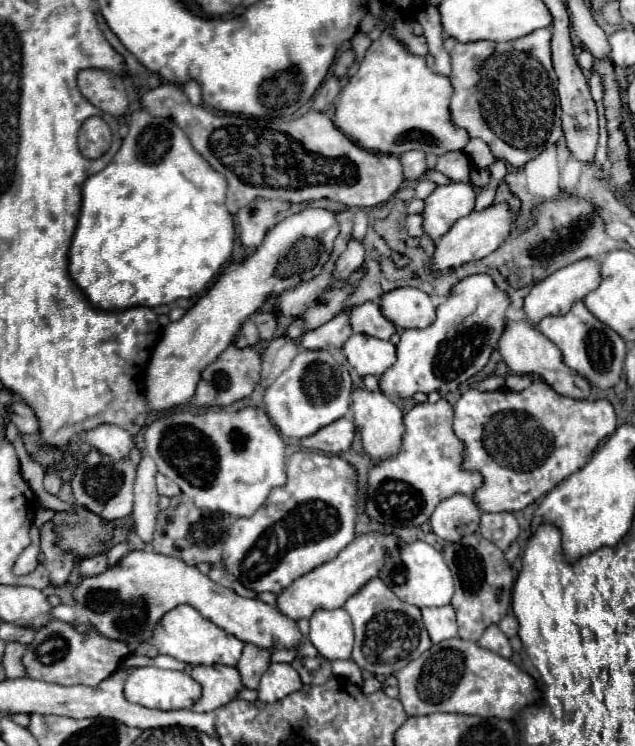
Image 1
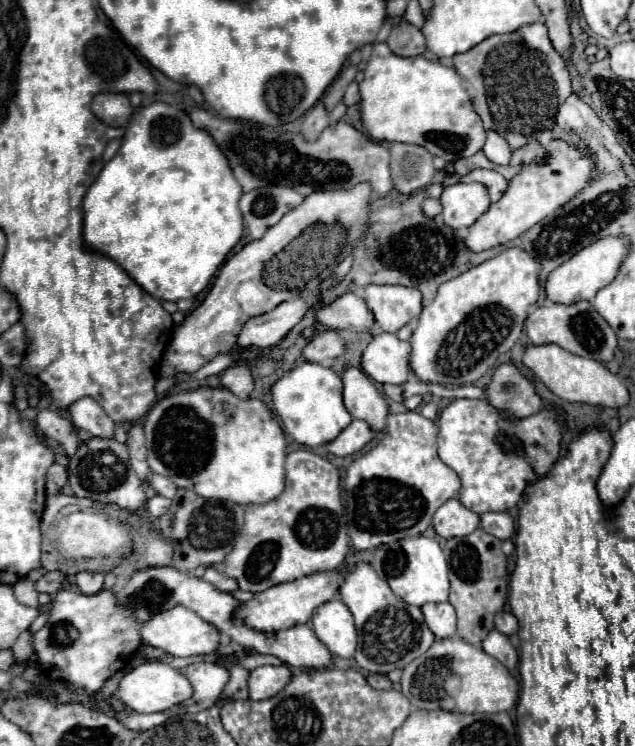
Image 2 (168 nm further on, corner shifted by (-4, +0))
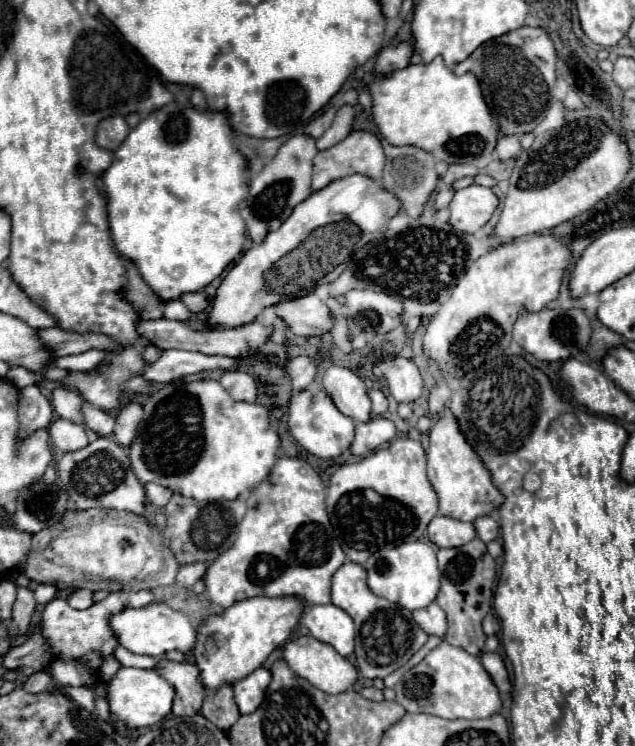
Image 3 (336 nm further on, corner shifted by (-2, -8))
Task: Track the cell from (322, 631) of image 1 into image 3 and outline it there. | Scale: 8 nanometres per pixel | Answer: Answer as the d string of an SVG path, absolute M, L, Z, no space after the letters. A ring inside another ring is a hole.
M334 604L310 606L302 616L302 624L316 640L334 646L340 656L348 658L354 652L354 622L342 608Z

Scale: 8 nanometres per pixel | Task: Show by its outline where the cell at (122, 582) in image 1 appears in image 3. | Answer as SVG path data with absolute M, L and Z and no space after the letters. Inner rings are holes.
M314 636L292 638L282 648L282 660L294 670L294 674L298 674L300 678L308 680L312 686L316 686L328 694L340 694L342 690L352 688L352 684L358 680L356 668L346 658L342 658L330 644L324 644L324 642L316 640Z

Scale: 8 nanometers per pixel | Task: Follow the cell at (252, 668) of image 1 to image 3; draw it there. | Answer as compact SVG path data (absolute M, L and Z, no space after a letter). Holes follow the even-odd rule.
M230 684L220 686L216 692L208 692L208 696L204 698L202 716L214 722L220 730L230 730L230 726L240 718L240 710L234 700L234 690Z

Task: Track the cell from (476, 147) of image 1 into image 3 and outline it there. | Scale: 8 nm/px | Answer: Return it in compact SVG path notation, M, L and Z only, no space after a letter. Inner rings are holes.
M502 136L496 144L496 158L500 162L506 162L510 158L516 158L520 154L520 138L518 136Z

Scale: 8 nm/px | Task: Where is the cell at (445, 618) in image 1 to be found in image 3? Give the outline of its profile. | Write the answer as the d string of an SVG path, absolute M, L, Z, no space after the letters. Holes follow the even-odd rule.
M432 602L428 608L412 612L412 616L418 622L418 626L422 626L422 630L426 630L426 634L438 636L438 638L446 636L446 630L448 630L446 614L436 602Z

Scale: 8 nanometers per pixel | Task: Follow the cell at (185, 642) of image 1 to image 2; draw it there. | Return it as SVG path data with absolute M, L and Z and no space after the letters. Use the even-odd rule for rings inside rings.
M174 606L172 610L164 610L154 614L148 622L142 622L140 638L144 644L162 648L170 656L204 656L214 654L220 646L220 632L210 622L204 622L196 612L184 606Z

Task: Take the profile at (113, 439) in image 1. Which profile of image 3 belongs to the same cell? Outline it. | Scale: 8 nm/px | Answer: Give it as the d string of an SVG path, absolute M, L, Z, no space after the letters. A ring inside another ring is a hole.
M56 388L52 392L52 406L56 414L64 420L70 420L74 424L84 424L84 414L82 414L82 398L68 388Z

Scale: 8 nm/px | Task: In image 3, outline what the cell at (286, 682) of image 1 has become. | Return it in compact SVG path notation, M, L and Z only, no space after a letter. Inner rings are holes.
M256 668L246 678L232 684L234 698L236 698L236 704L240 708L240 714L252 714L260 706L270 680L272 680L270 670Z

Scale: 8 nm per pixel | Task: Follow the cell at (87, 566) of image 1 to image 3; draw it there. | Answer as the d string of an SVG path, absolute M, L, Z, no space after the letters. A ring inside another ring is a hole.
M74 590L74 592L68 596L68 602L70 602L70 606L74 606L74 608L78 608L78 610L90 608L90 606L94 604L90 590Z

